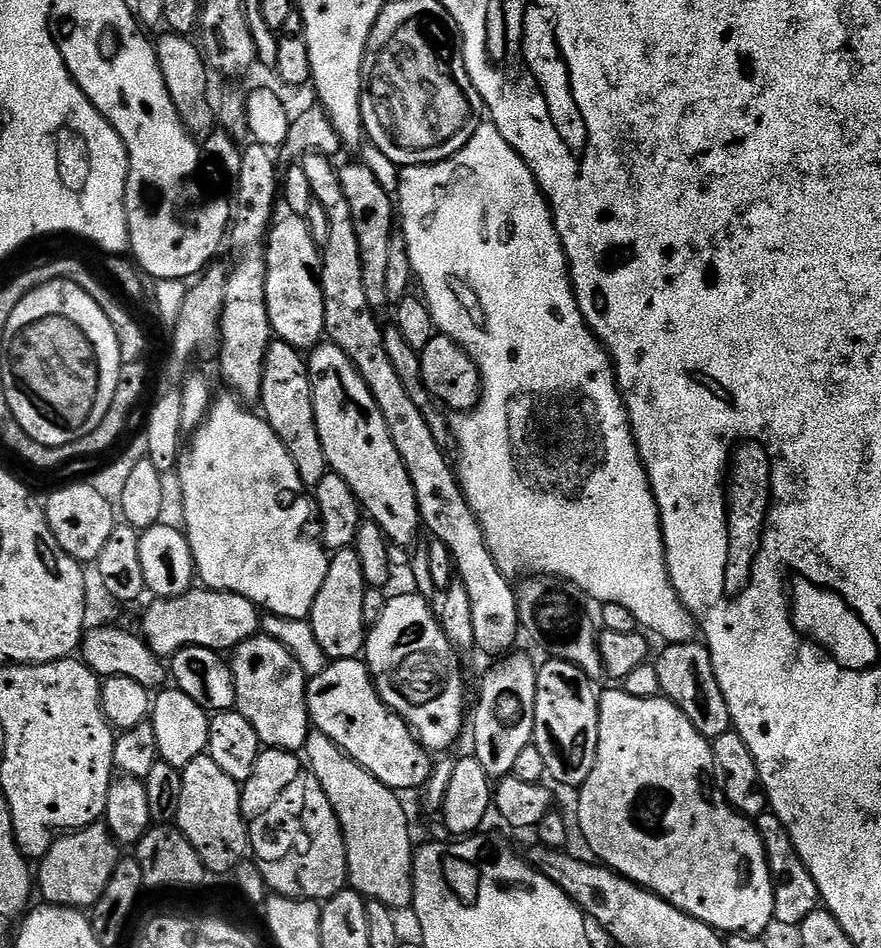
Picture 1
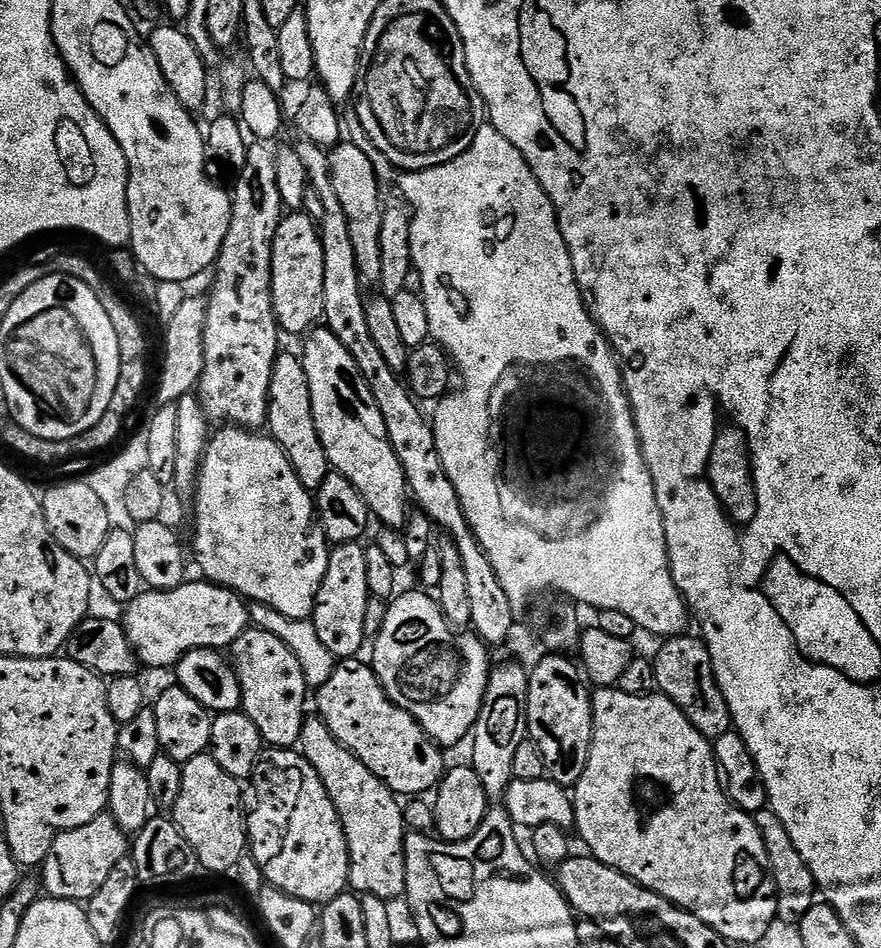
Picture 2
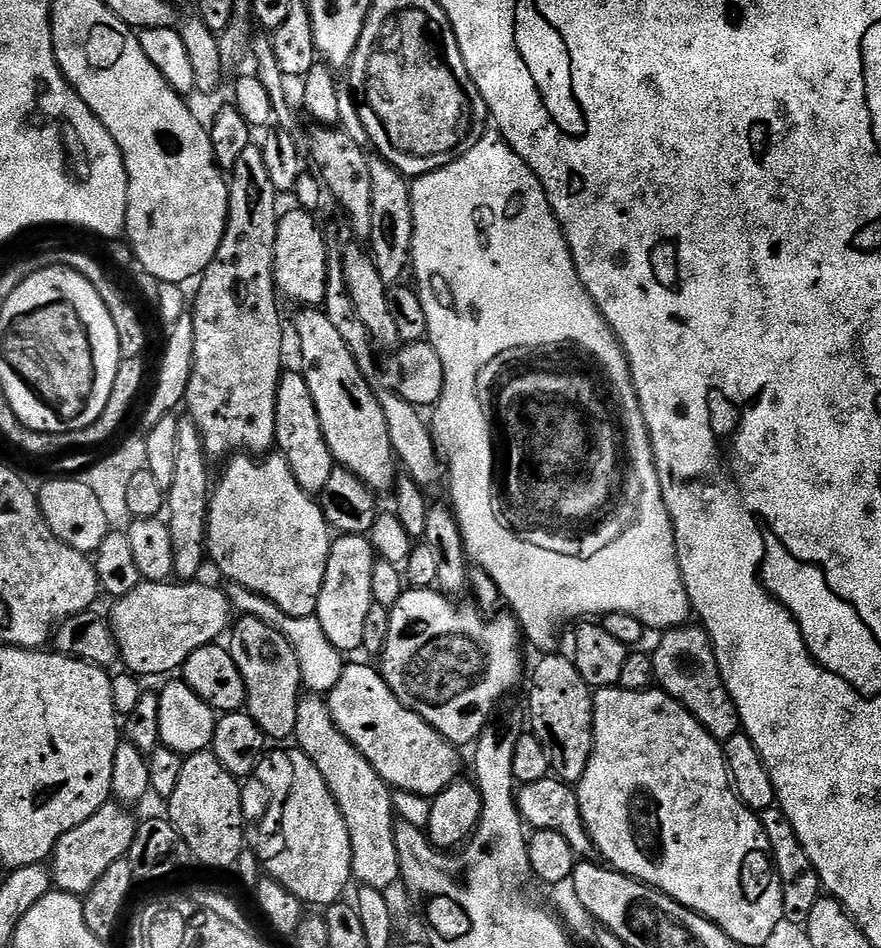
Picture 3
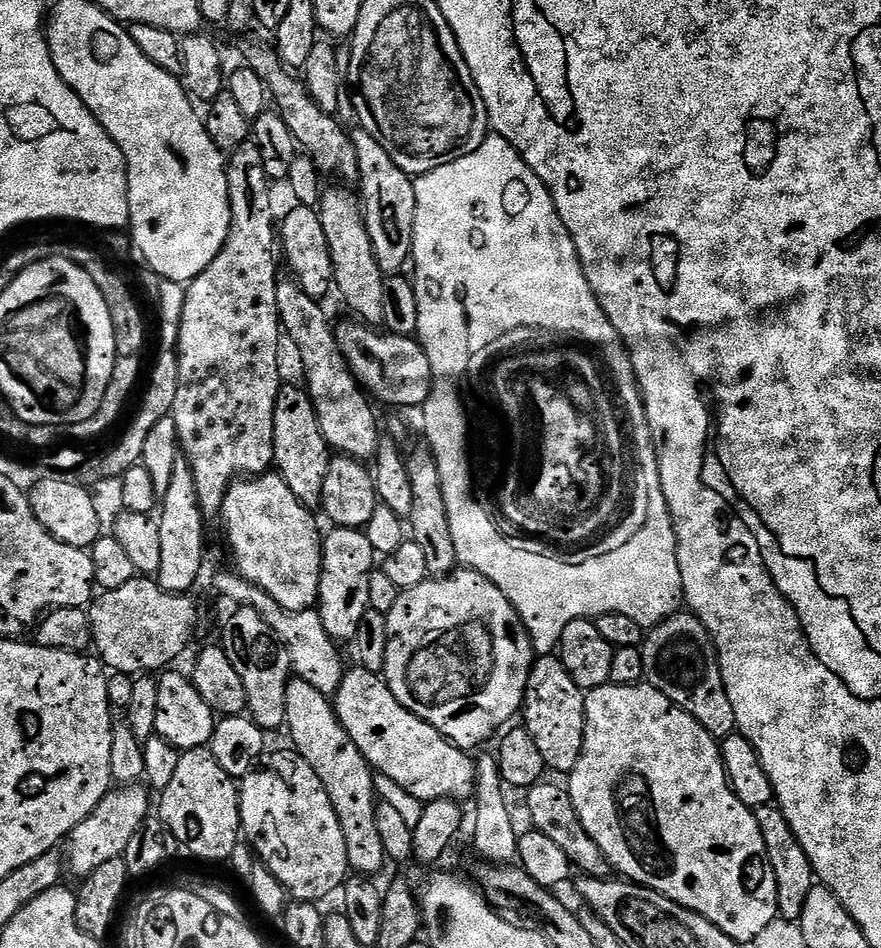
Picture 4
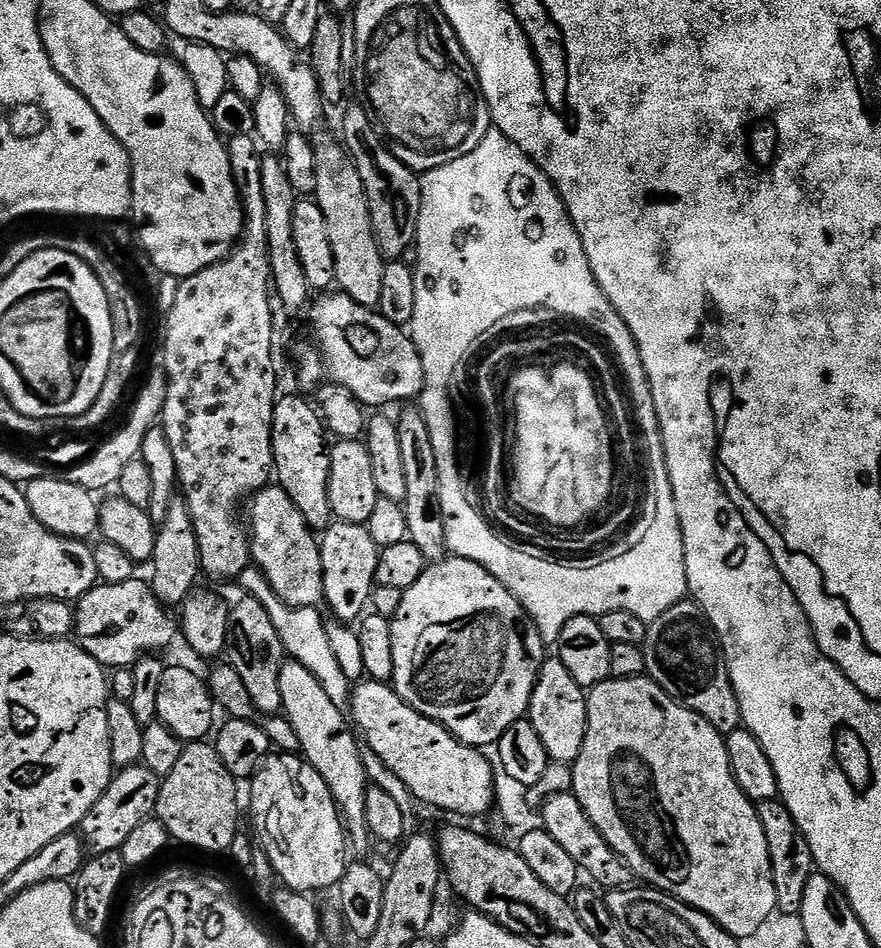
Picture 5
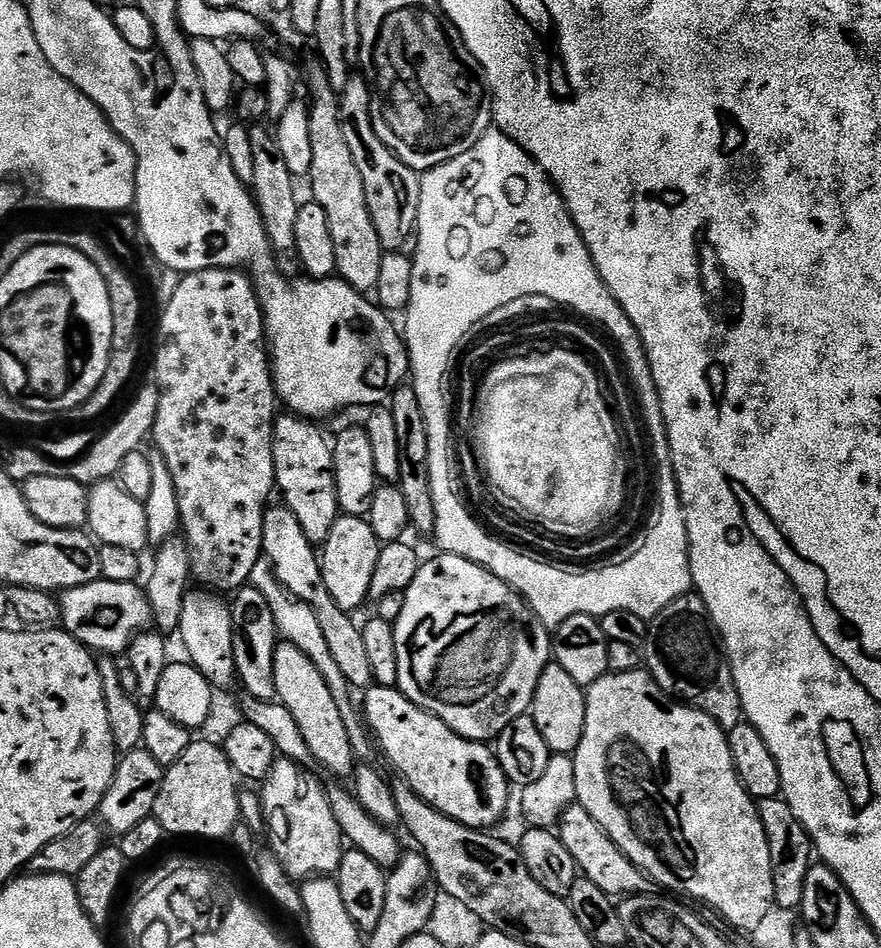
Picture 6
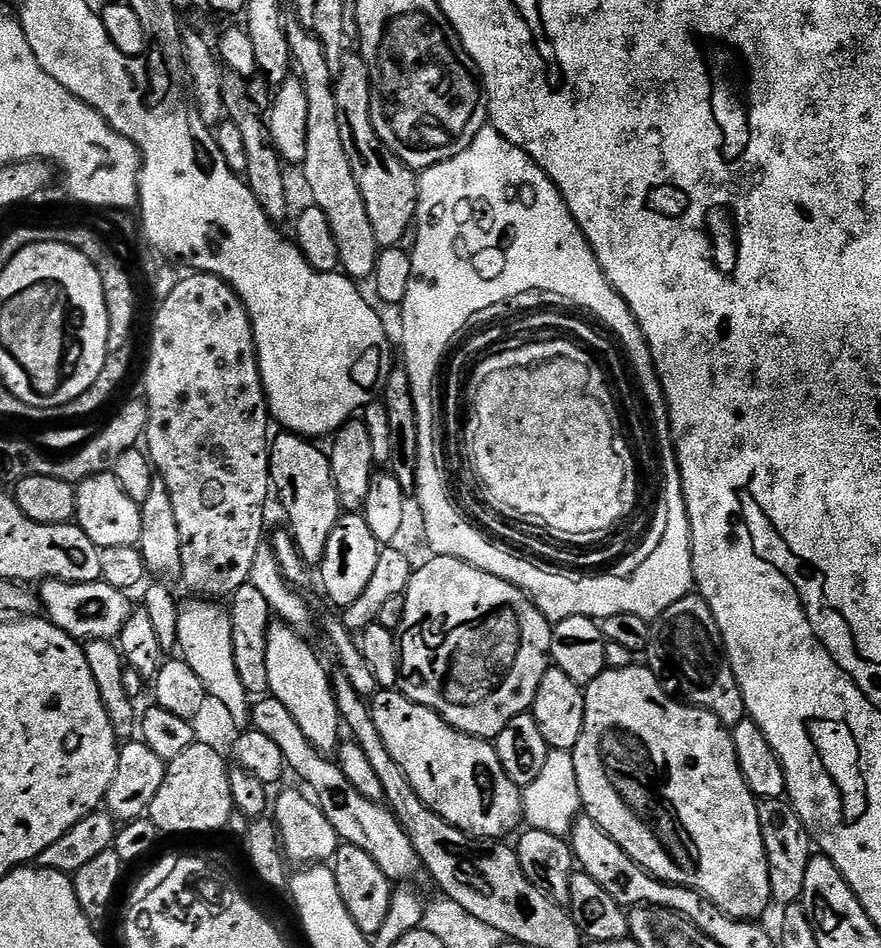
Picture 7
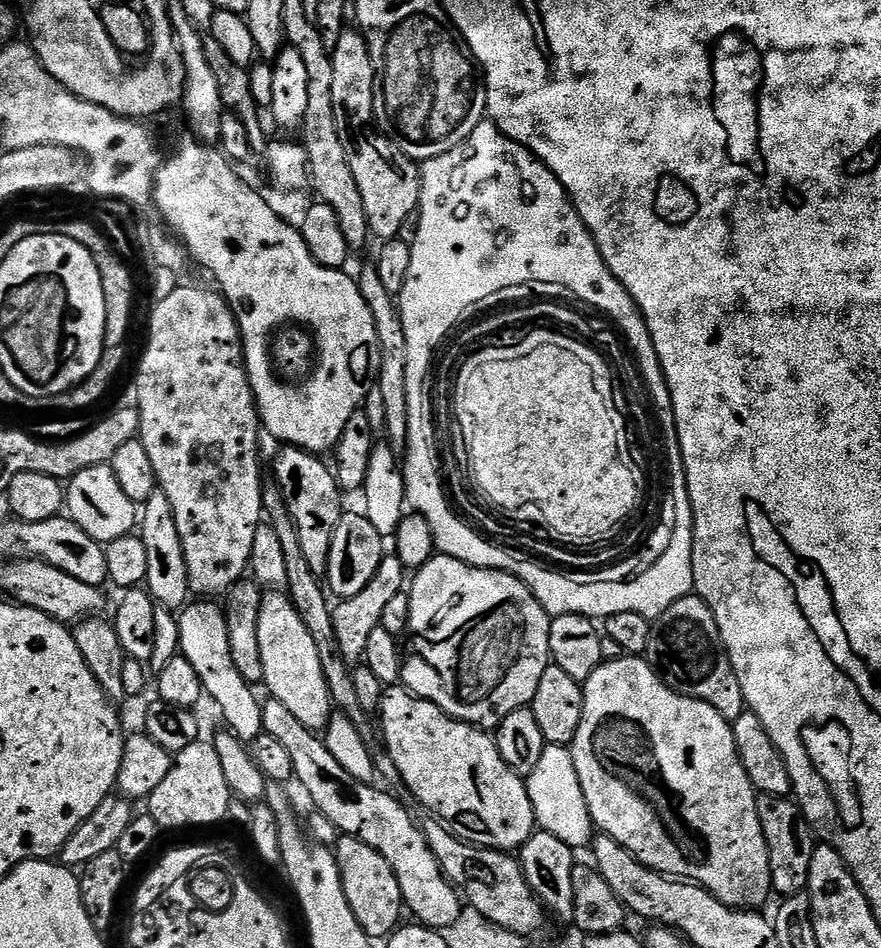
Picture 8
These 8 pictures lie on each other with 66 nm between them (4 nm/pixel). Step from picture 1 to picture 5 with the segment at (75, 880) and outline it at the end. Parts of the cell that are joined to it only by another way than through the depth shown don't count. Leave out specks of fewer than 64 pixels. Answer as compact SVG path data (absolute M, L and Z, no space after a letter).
M143 763L121 767L113 775L102 798L94 802L80 823L79 831L83 835L85 849L93 856L118 852L126 842L126 837L138 827L138 822L149 819L155 813L161 783L161 777L156 776L154 770L145 768Z

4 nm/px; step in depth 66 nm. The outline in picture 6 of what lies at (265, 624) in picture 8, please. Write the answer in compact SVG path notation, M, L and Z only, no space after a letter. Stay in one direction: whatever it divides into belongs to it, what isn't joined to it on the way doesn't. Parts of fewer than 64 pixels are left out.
M287 642L277 643L274 654L274 686L276 699L294 714L294 722L298 722L298 730L302 730L302 738L306 738L306 746L310 750L312 760L320 763L332 776L351 777L354 772L352 764L353 741L346 734L346 726L342 726L342 714L338 714L338 705L330 694L330 686L326 686L326 678L318 674L318 666L298 650L298 646Z

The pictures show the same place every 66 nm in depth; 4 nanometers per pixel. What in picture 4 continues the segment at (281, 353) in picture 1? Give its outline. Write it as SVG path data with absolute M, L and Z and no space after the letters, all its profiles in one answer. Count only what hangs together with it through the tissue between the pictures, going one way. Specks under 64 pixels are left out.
M285 383L278 394L278 402L274 402L274 468L310 510L320 508L322 482L326 482L329 459L330 449L320 429L312 397L303 387L295 388Z

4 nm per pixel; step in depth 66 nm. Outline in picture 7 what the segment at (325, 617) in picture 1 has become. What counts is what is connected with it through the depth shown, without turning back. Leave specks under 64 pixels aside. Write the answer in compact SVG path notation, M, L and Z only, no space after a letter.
M341 515L326 542L324 557L318 565L320 580L324 583L324 592L337 604L337 609L343 610L358 602L362 590L366 590L366 586L370 583L370 578L374 578L374 569L378 567L381 551L382 543L367 526L363 515Z

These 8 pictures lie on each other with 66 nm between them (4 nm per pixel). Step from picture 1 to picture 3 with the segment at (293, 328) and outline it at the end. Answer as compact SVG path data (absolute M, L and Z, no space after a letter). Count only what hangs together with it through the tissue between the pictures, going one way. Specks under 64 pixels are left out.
M293 207L293 212L288 212L279 217L276 222L276 241L274 242L274 266L276 267L276 290L281 297L284 296L295 306L320 306L326 298L326 274L328 273L328 253L330 245L320 229L320 224L315 215L304 211L301 207Z

